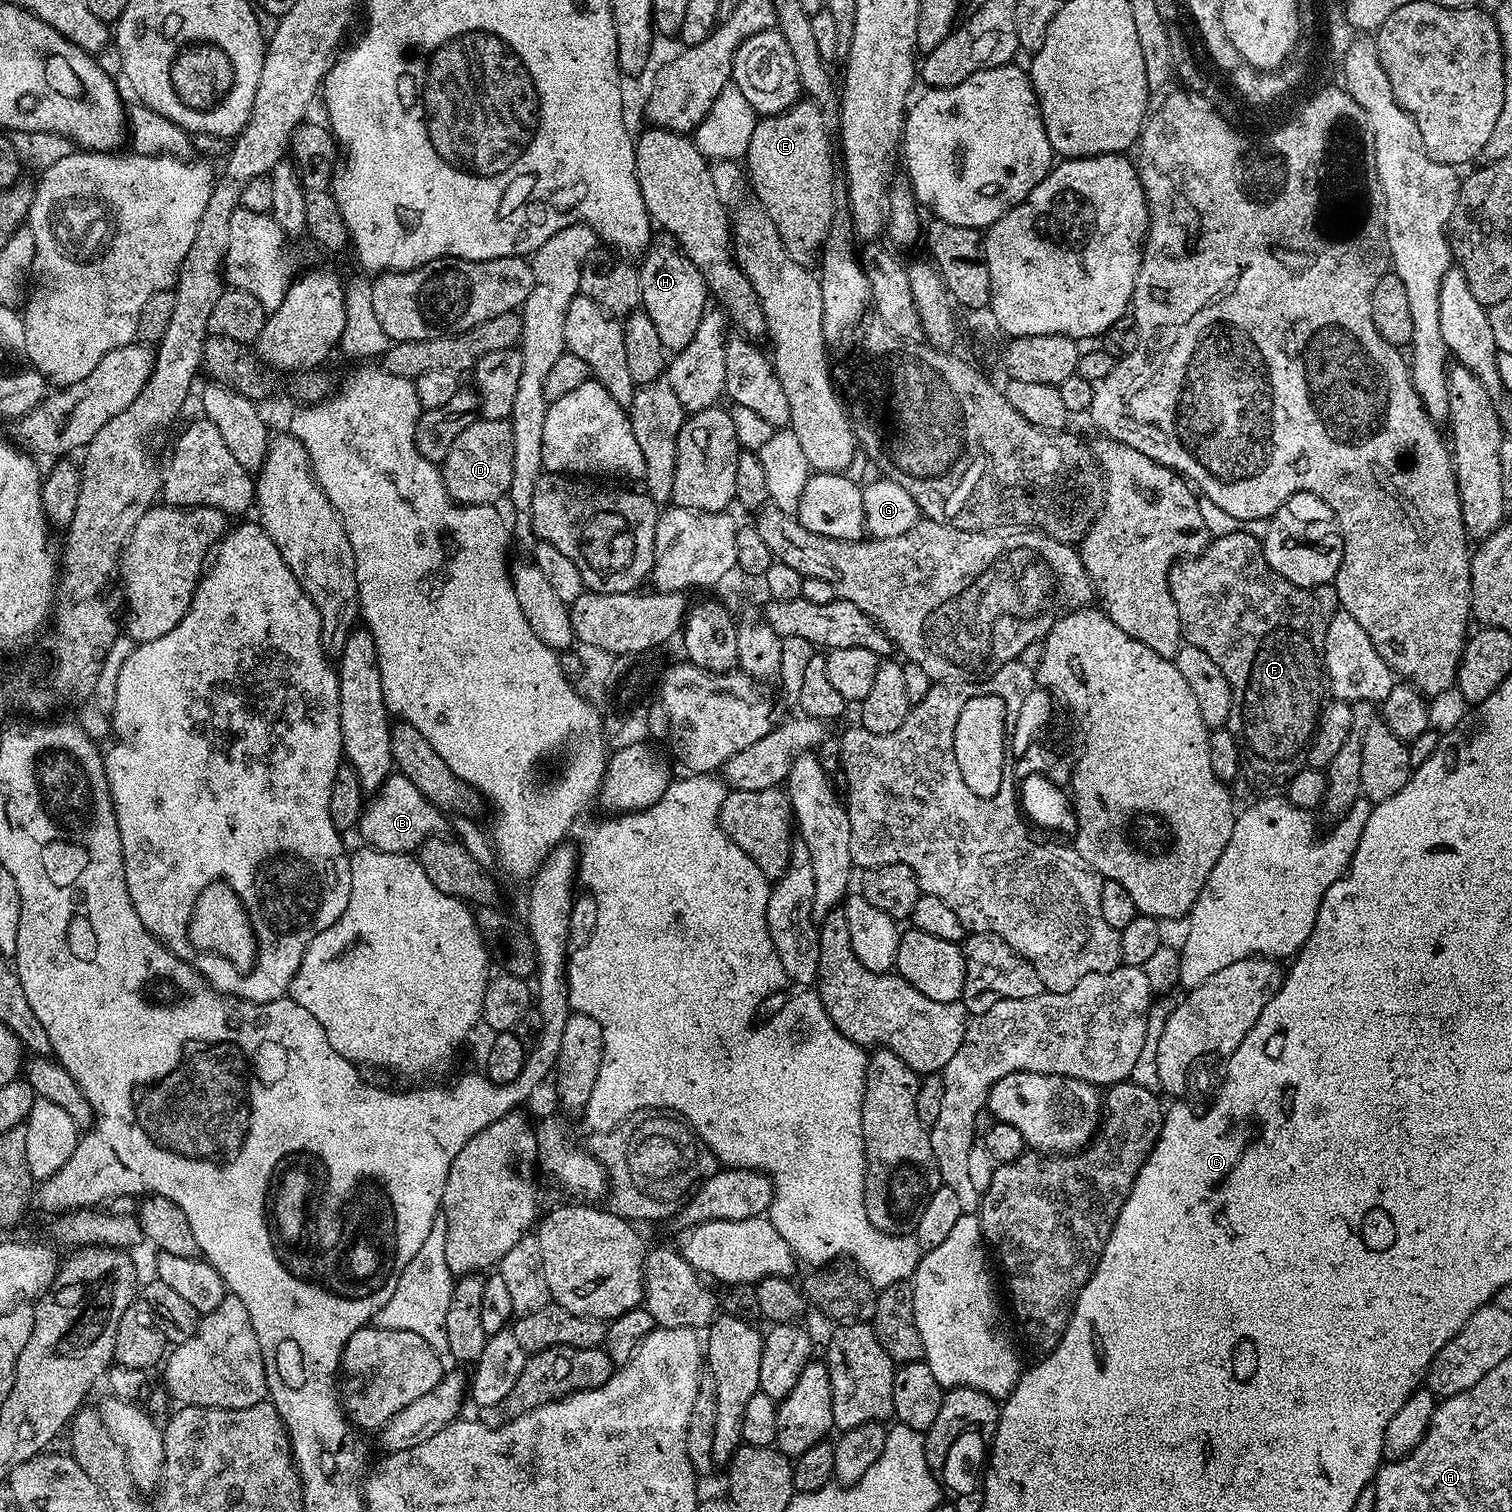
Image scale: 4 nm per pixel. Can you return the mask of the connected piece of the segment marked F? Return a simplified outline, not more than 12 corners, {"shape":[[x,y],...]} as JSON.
{"shape":[[1228,532],[1168,572],[1256,794],[1305,767],[1336,589]]}

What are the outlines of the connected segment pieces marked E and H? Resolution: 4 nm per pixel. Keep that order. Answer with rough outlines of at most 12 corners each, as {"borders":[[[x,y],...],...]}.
{"borders":[[[825,109],[757,119],[755,199],[794,262],[817,263],[836,209]],[[661,231],[639,261],[642,310],[665,349],[690,346],[710,301]]]}

